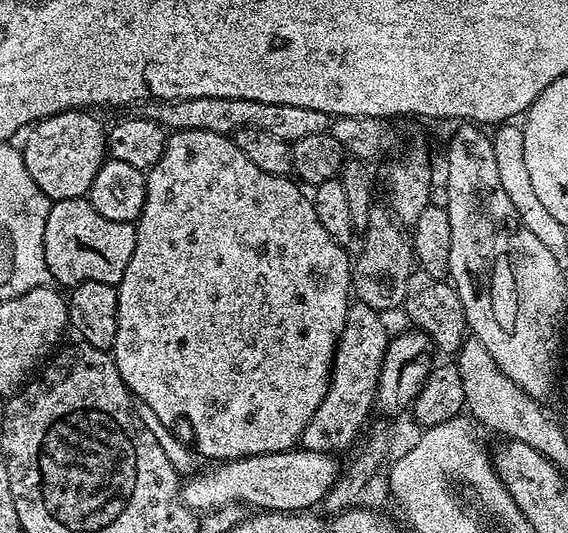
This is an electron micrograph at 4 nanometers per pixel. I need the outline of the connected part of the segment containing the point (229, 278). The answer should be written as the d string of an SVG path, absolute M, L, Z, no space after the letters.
M210 130L172 132L164 141L160 161L147 169L146 175L146 202L139 220L135 221L134 254L130 254L130 266L126 266L126 274L122 274L116 290L118 334L110 351L116 359L118 374L122 374L122 382L136 400L144 400L146 406L158 414L163 424L172 426L177 420L188 422L193 428L191 443L208 462L287 452L297 447L310 418L314 418L314 410L322 406L322 398L326 398L332 377L336 340L346 322L352 292L354 264L351 259L348 261L349 249L326 234L322 222L318 222L318 214L314 214L311 199L295 179L258 170L258 166L254 166L254 162L238 150L235 139L222 134L214 134Z

